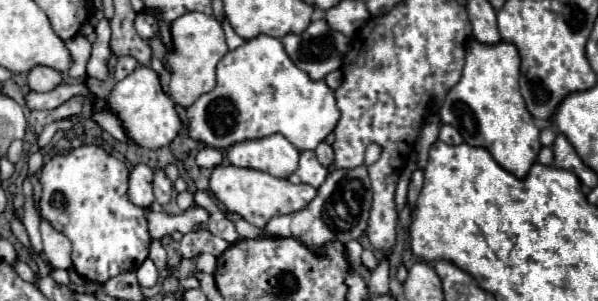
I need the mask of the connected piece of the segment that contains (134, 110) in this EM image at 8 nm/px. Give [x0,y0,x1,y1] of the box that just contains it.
[105,66,181,150]

